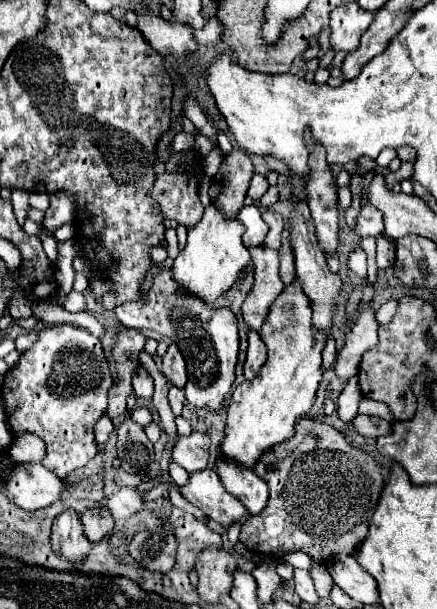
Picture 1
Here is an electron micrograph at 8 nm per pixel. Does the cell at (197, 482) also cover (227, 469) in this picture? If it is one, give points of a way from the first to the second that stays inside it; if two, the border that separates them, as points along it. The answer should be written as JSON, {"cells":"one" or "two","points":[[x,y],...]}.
{"cells":"two","points":[[214,467],[224,489],[230,495],[234,495],[246,507],[249,516]]}

